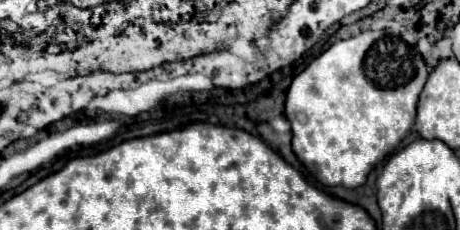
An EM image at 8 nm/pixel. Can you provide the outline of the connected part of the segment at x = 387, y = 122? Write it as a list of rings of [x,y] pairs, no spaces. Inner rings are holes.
[[[361,31],[347,41],[335,41],[293,79],[287,91],[285,115],[291,121],[293,153],[307,171],[327,187],[343,185],[355,189],[363,185],[369,171],[381,163],[413,127],[419,93],[427,77],[427,65],[409,31]],[[297,115],[305,115],[307,121],[301,123]]]

